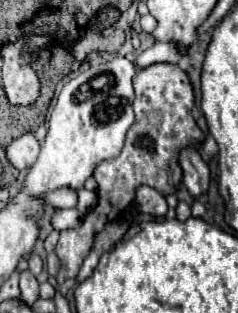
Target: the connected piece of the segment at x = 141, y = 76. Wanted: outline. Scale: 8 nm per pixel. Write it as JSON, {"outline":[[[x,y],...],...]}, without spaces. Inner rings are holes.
{"outline":[[[152,64],[144,70],[138,70],[134,76],[134,90],[136,90],[136,100],[134,100],[136,120],[126,134],[124,148],[118,158],[104,160],[94,170],[94,178],[98,182],[98,206],[84,218],[82,226],[60,232],[60,240],[56,244],[56,254],[62,262],[60,274],[56,278],[58,284],[78,274],[96,234],[104,230],[104,226],[110,220],[116,220],[126,206],[132,204],[136,188],[140,184],[148,184],[162,194],[174,192],[182,180],[176,152],[180,152],[180,148],[188,144],[198,146],[198,142],[202,142],[204,138],[196,120],[190,114],[194,106],[194,92],[186,72],[180,70],[180,66]]]}

